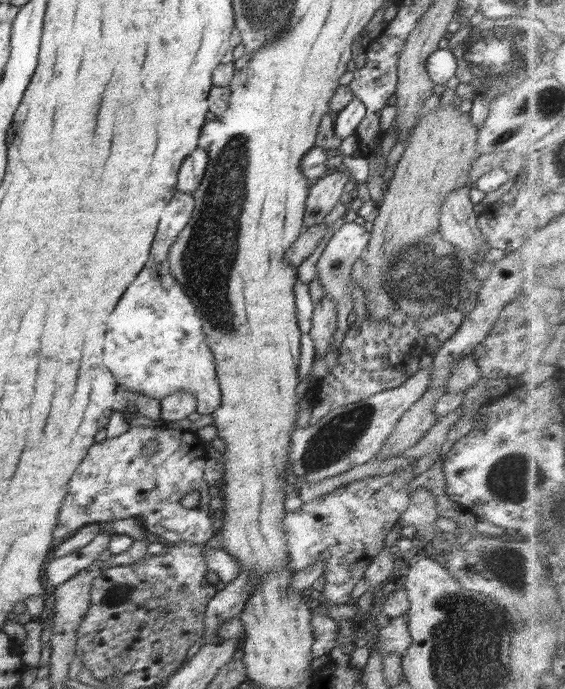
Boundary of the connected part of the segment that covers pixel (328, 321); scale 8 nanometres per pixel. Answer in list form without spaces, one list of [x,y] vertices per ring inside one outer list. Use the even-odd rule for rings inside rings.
[[[322,297],[313,310],[311,318],[311,329],[307,332],[314,342],[315,355],[324,357],[330,354],[330,347],[336,332],[336,312],[335,302],[329,297]]]

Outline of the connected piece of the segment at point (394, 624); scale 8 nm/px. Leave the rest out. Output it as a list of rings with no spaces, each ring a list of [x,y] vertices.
[[[406,617],[391,618],[390,622],[379,630],[378,648],[383,658],[390,653],[402,656],[411,642]]]

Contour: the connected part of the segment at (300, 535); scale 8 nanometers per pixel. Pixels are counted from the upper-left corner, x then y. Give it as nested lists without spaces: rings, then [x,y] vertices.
[[[412,463],[406,469],[393,471],[387,476],[367,476],[348,483],[346,486],[344,484],[328,495],[322,495],[312,502],[304,503],[298,511],[286,513],[282,519],[281,527],[284,529],[287,549],[289,550],[287,567],[296,572],[317,562],[325,564],[323,572],[325,585],[316,597],[319,604],[310,619],[315,640],[311,646],[313,658],[318,658],[323,654],[328,655],[336,647],[337,622],[325,614],[325,610],[332,605],[346,605],[354,602],[350,596],[354,585],[362,580],[364,571],[370,566],[374,556],[384,548],[386,534],[396,522],[400,521],[401,514],[408,508],[410,494],[408,494],[407,488],[408,483],[416,477],[414,476],[414,468],[416,468],[416,463]]]

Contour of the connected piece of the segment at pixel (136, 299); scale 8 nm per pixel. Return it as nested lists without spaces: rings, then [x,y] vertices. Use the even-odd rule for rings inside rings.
[[[176,191],[160,218],[158,232],[152,244],[150,260],[146,262],[144,270],[136,276],[136,280],[128,286],[124,296],[118,302],[118,308],[108,318],[108,334],[104,342],[104,364],[114,374],[117,383],[126,387],[128,391],[142,393],[160,400],[175,392],[189,392],[195,399],[195,411],[203,414],[212,414],[221,403],[221,388],[216,374],[216,363],[212,349],[208,348],[206,334],[202,332],[202,320],[200,314],[196,314],[197,308],[190,300],[187,292],[178,283],[178,280],[170,274],[168,253],[170,247],[176,241],[180,232],[188,226],[188,222],[194,211],[195,201],[192,195]]]

